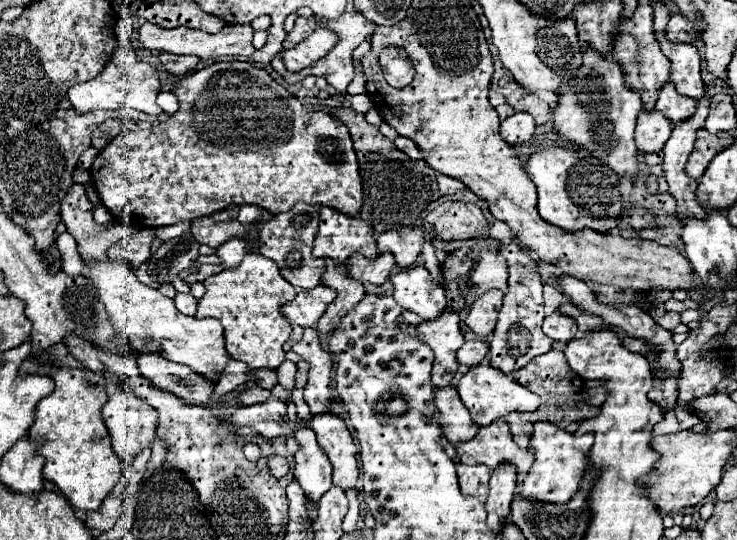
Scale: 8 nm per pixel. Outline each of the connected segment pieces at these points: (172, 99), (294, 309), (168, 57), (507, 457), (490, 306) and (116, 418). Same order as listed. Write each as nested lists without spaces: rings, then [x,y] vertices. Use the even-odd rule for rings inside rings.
[[[161,91],[157,96],[156,102],[160,107],[162,107],[165,113],[170,115],[179,109],[178,98],[171,91]]]
[[[318,286],[310,292],[296,294],[294,302],[282,306],[282,314],[292,324],[298,324],[302,328],[314,328],[334,298],[336,296],[334,292],[330,292],[330,288]]]
[[[160,52],[160,64],[164,66],[164,70],[178,78],[194,72],[198,62],[200,62],[198,56],[176,56],[176,54],[168,54],[168,52]]]
[[[496,420],[494,424],[480,428],[478,436],[470,440],[470,444],[458,444],[458,458],[464,464],[486,464],[488,468],[496,468],[498,464],[514,464],[518,472],[518,490],[520,480],[528,474],[534,454],[530,450],[522,450],[510,434],[510,428],[504,420]]]
[[[490,290],[486,294],[482,294],[470,308],[468,316],[466,316],[466,326],[478,334],[478,336],[488,336],[494,326],[496,326],[496,316],[500,312],[502,306],[502,292],[500,290]]]
[[[106,376],[106,380],[108,380],[108,388],[106,388],[108,404],[102,408],[102,420],[104,420],[106,428],[108,428],[108,434],[110,434],[110,438],[114,442],[114,448],[116,448],[118,456],[130,468],[134,458],[144,448],[152,446],[152,442],[156,438],[156,428],[158,428],[158,414],[144,400],[138,400],[126,388],[122,388],[118,384],[116,376]]]

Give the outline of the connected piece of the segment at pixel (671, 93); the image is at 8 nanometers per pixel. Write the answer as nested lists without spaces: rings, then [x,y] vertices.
[[[668,82],[660,90],[660,98],[656,102],[656,110],[662,112],[672,124],[678,124],[678,122],[688,120],[696,112],[696,100],[690,100],[686,96],[680,96],[674,90],[674,84]]]

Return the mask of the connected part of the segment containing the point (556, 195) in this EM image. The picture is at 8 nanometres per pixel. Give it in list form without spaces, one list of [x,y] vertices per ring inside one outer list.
[[[552,146],[532,154],[526,164],[526,172],[538,188],[538,212],[548,224],[560,226],[568,232],[590,228],[602,234],[618,228],[618,216],[624,212],[620,180],[618,174],[602,160],[590,156],[588,152]]]

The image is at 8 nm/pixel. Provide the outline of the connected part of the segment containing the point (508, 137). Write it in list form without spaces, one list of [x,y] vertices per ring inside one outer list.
[[[516,112],[514,116],[502,120],[502,124],[500,124],[500,134],[510,146],[528,142],[532,138],[534,130],[536,130],[534,118],[526,112]]]

